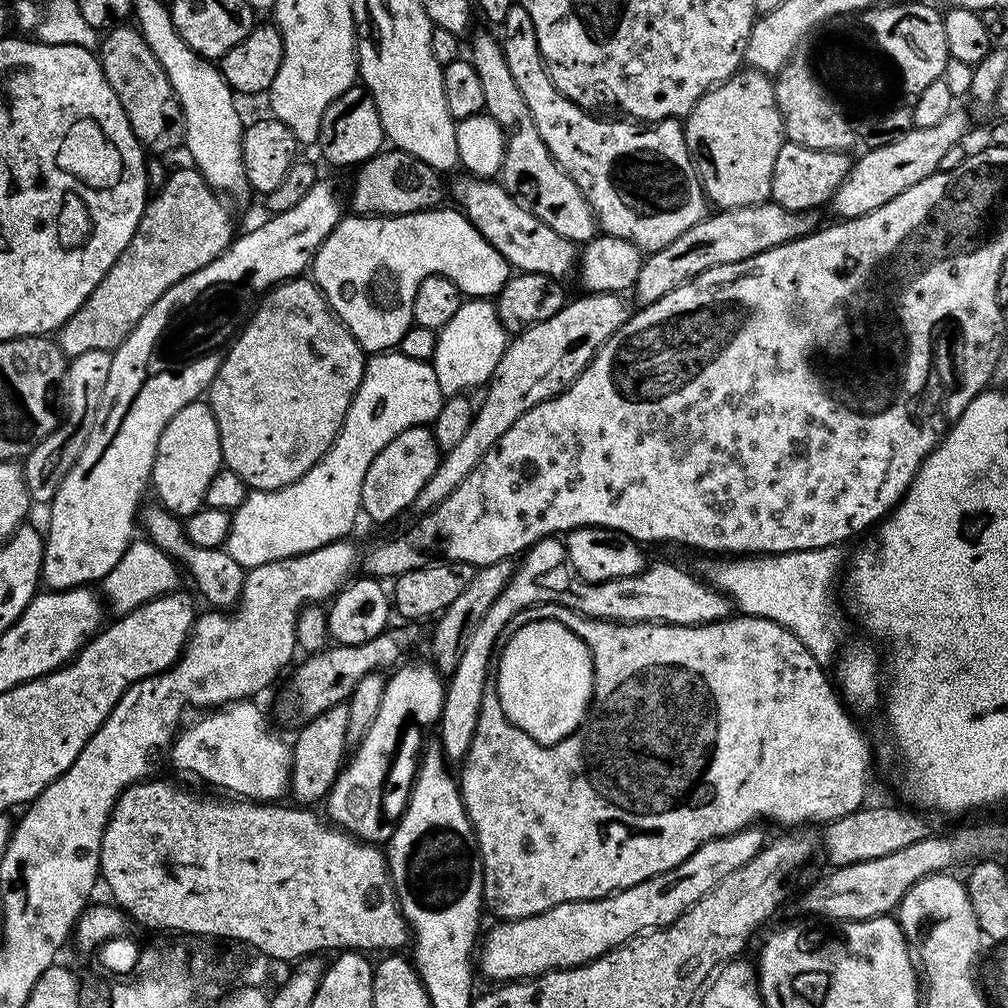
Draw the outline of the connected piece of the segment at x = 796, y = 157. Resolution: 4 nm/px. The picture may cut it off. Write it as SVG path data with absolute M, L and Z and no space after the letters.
M785 142L774 162L771 199L791 212L807 212L819 209L819 204L827 205L852 171L853 161L848 159L842 152L814 150Z

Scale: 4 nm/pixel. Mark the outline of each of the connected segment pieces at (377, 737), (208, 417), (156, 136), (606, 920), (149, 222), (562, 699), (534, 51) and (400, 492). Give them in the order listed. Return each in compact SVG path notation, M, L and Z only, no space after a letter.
M428 662L408 663L401 663L391 673L393 676L387 677L386 694L382 694L382 706L378 706L378 714L374 717L370 730L366 730L362 742L355 745L354 751L347 757L326 797L329 816L327 819L335 827L343 828L365 842L387 842L395 832L397 821L384 820L380 813L384 806L380 801L384 798L384 779L388 776L388 767L392 764L392 755L396 752L400 731L407 726L408 720L413 720L416 724L433 725L439 721L444 705L446 684L441 673Z
M203 399L182 406L182 410L178 410L178 414L166 422L166 430L162 430L162 438L158 438L150 481L154 492L156 488L155 499L176 516L190 517L205 507L206 486L210 486L214 474L218 474L221 467L218 422L212 408Z
M113 26L107 29L98 45L102 74L106 74L110 90L118 94L118 102L122 102L122 110L126 110L126 118L141 145L149 153L172 152L184 143L183 112L179 98L175 96L166 70L146 44L139 28L124 27L128 26Z
M753 826L729 836L714 838L698 846L698 850L694 850L694 854L690 854L690 858L686 858L678 866L651 876L646 882L638 882L638 886L621 888L600 900L567 900L530 918L496 922L489 930L488 937L487 932L483 937L482 947L478 952L479 971L481 968L490 979L496 980L492 982L515 982L538 977L543 972L551 972L553 968L577 968L579 964L589 964L600 956L608 955L610 949L620 947L634 936L672 924L686 909L694 906L694 902L698 902L702 894L710 894L710 890L717 888L726 874L734 874L734 870L746 866L746 862L750 862L760 852L766 843L766 837L760 828L763 827Z
M195 166L180 168L168 176L168 181L160 188L160 193L153 195L144 205L144 213L138 222L138 230L134 230L134 238L126 242L126 250L118 254L118 262L106 270L106 278L94 286L90 298L70 314L70 318L55 333L54 339L65 356L71 358L78 354L86 354L86 350L106 350L112 352L138 326L142 314L174 286L174 282L182 282L186 274L194 274L194 270L202 270L214 258L218 258L230 247L234 239L232 232L232 216L228 213L229 205L207 184Z
M530 624L515 629L499 649L496 660L498 670L494 672L494 694L499 699L502 712L506 718L515 721L520 732L526 732L532 740L547 747L557 741L561 735L573 728L573 724L581 719L591 684L592 663L588 661L583 644L576 637L568 636L564 628L558 624Z
M517 2L510 6L498 39L546 150L582 190L601 233L625 239L647 254L670 246L678 234L709 215L710 201L704 195L679 119L657 120L651 126L628 118L599 120L589 109L570 102L554 86L540 53L534 22Z
M431 427L402 430L398 438L393 438L387 446L378 450L378 458L370 462L370 470L366 470L366 478L362 482L360 506L363 515L384 524L395 518L399 512L408 512L414 498L422 491L422 486L430 482L430 474L438 470L442 449L436 441L436 433Z

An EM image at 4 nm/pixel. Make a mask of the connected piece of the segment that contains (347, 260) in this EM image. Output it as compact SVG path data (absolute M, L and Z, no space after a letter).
M441 206L429 208L426 212L415 212L405 216L357 216L348 214L341 219L340 223L326 238L326 242L322 242L322 246L316 251L316 256L312 259L310 265L310 279L319 286L320 293L326 297L328 305L336 313L336 317L347 326L350 334L354 334L354 338L359 342L365 353L379 354L395 349L399 345L402 334L406 334L406 330L413 327L412 307L414 306L414 294L418 294L418 286L426 278L431 276L450 278L450 282L454 282L459 286L461 293L468 298L495 298L502 290L502 286L506 286L510 275L506 258L502 258L502 254L498 254L498 250L494 250L494 246L490 246L490 242L486 242L486 238L482 238L482 234L478 234L478 230L469 222L463 211L455 211L451 212L448 206Z

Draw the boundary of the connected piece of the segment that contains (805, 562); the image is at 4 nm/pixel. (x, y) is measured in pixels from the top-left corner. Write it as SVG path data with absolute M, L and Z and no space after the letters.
M839 547L798 550L779 554L756 554L751 558L716 558L702 573L703 579L724 593L745 616L757 616L778 622L788 628L814 654L821 666L828 666L840 648L844 624L832 601L832 583L846 556Z

